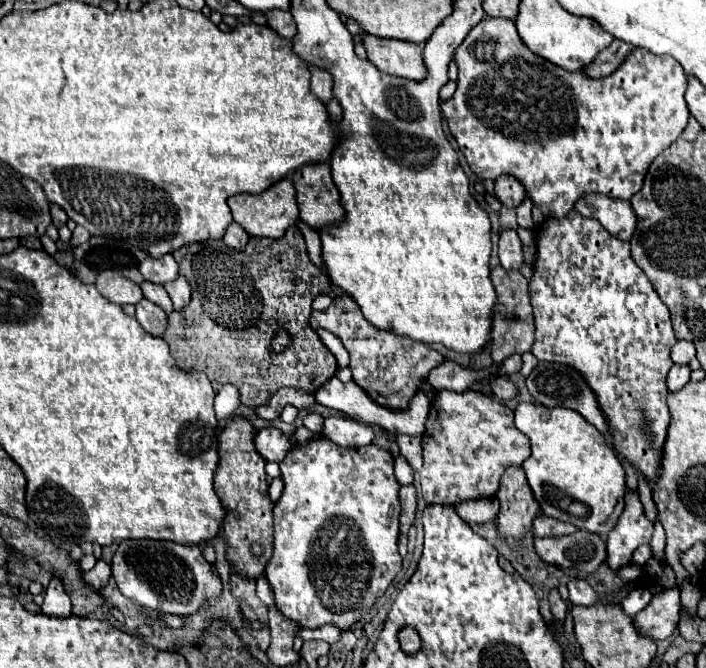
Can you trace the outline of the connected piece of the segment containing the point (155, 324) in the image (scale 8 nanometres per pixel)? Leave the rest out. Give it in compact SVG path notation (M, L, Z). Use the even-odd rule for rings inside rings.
M143 298L139 304L135 304L135 318L137 322L153 336L163 336L165 326L167 326L167 316L165 312L157 306L151 304L147 298Z

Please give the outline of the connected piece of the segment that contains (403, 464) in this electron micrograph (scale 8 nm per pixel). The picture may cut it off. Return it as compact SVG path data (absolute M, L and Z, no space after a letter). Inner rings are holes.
M397 456L397 460L395 460L395 476L397 476L397 480L401 484L413 484L415 472L411 472L411 466L405 460L405 456Z

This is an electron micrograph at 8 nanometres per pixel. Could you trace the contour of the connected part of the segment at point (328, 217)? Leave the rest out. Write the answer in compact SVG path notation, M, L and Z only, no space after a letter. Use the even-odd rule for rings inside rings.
M307 164L293 172L297 204L301 220L321 232L323 228L345 220L345 210L339 202L339 190L333 184L329 164Z

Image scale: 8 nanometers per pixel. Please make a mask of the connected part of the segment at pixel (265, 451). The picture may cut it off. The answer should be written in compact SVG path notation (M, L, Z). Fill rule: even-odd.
M263 428L255 436L255 446L265 460L281 462L291 450L291 440L277 428Z

